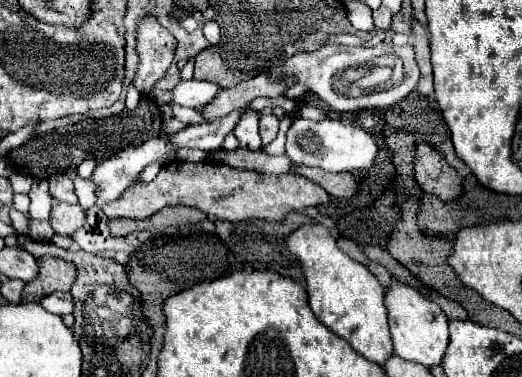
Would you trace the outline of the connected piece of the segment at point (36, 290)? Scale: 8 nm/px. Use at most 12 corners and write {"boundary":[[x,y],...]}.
{"boundary":[[57,257],[39,259],[39,275],[23,287],[21,301],[69,291],[75,265]]}

